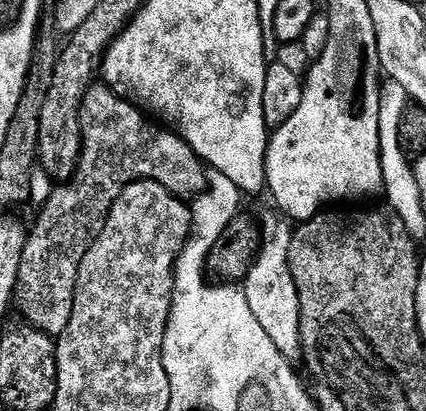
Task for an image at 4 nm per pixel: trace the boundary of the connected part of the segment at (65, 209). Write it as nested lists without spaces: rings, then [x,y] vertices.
[[[105,83],[91,85],[82,100],[82,160],[78,162],[78,171],[69,183],[59,184],[46,205],[40,209],[38,222],[34,229],[32,225],[29,230],[20,259],[16,309],[22,312],[21,320],[25,324],[51,335],[60,335],[68,327],[68,319],[72,319],[80,263],[84,255],[88,255],[92,243],[104,231],[116,199],[129,185],[133,185],[135,181],[155,181],[172,195],[183,199],[197,199],[206,192],[208,169],[196,155],[196,151],[192,151],[192,147],[188,147],[186,140],[177,132],[153,123],[158,124],[138,106],[131,105],[118,96]]]

